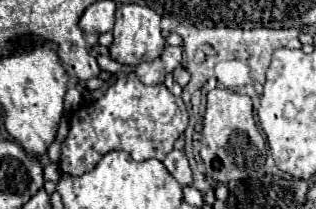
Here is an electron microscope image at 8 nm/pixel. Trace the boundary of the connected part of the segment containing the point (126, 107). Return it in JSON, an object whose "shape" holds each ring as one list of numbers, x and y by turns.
{"shape":[[135,73,121,75,101,99,73,113,59,165,65,175,83,175,91,171,105,153,115,149,131,153,135,161,145,161,151,157,163,161,173,149,175,139,185,131,187,121,189,115,185,103,165,85,143,85]]}

